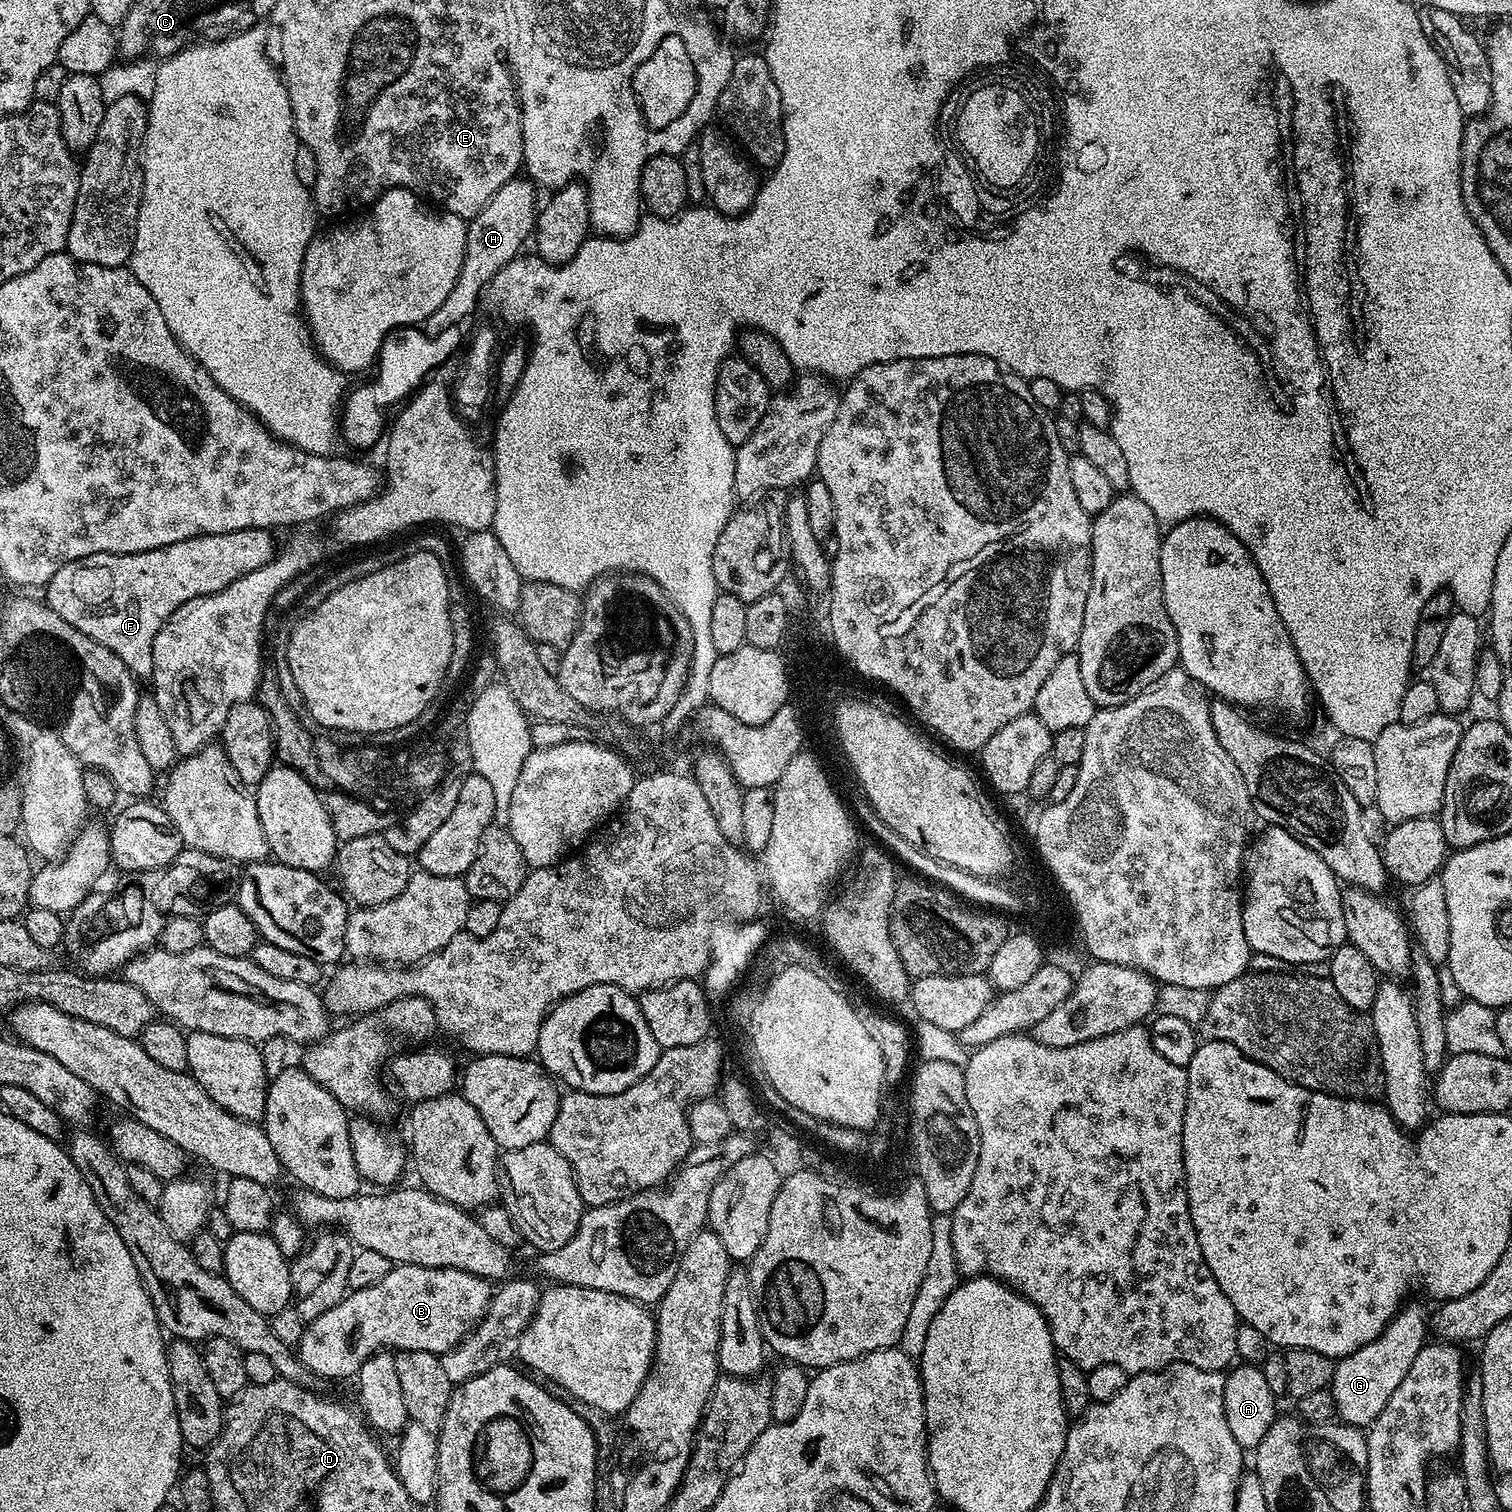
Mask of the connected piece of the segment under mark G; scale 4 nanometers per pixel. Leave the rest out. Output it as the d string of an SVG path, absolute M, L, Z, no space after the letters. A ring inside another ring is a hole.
M1408 1302L1386 1326L1386 1330L1374 1342L1354 1350L1354 1354L1337 1359L1332 1375L1330 1391L1336 1403L1337 1417L1343 1423L1353 1424L1355 1428L1367 1429L1386 1410L1390 1394L1398 1390L1406 1370L1410 1370L1414 1358L1424 1348L1430 1336L1430 1316L1420 1304Z

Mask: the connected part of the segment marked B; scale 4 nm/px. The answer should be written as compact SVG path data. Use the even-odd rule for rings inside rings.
M395 1265L382 1282L349 1291L336 1306L307 1321L298 1343L300 1361L315 1377L344 1380L355 1377L362 1362L375 1352L449 1352L484 1320L493 1293L493 1285L485 1277L466 1270Z

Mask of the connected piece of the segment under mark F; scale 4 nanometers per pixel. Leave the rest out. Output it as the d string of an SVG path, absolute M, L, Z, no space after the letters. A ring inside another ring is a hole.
M247 528L226 534L213 536L195 536L182 542L174 542L170 546L162 546L145 552L134 554L94 554L69 564L63 564L46 586L46 603L59 617L70 622L75 629L101 643L109 650L114 650L126 666L137 678L148 678L152 675L152 643L162 630L162 626L190 598L209 596L250 574L250 570L258 570L263 564L272 561L278 551L278 544L272 541L273 533L266 528Z

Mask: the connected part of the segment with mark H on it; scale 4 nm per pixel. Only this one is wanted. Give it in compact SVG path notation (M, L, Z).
M516 176L504 183L494 198L490 200L478 215L467 223L466 250L462 266L454 289L443 300L438 310L434 310L424 320L422 329L427 335L438 335L454 325L463 325L465 319L472 315L482 295L487 291L489 282L499 275L502 266L516 259L521 253L524 242L533 235L536 227L538 202L536 204L535 183L528 178Z

